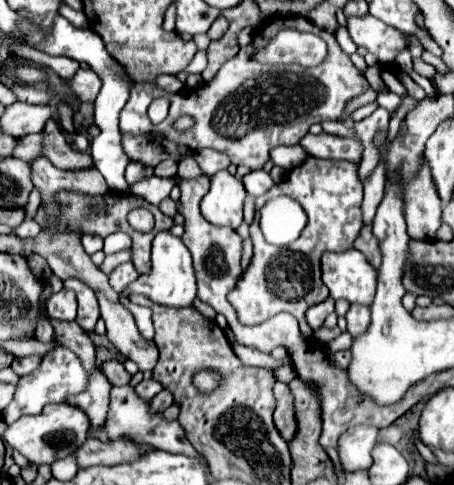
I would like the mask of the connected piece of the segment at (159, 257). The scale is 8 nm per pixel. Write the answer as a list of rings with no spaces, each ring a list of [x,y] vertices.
[[[169,230],[159,232],[153,240],[151,260],[153,260],[153,264],[151,264],[153,272],[149,272],[149,276],[139,276],[133,284],[129,284],[129,288],[123,292],[123,296],[127,296],[129,292],[137,292],[137,294],[149,296],[153,302],[163,304],[163,306],[173,306],[173,308],[191,306],[197,296],[197,284],[195,284],[191,252],[183,244],[183,240],[173,236]]]

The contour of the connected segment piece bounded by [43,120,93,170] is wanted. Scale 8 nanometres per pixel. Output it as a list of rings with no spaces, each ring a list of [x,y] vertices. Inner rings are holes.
[[[49,120],[43,130],[45,134],[45,156],[61,170],[87,170],[93,168],[93,158],[87,152],[77,152],[71,148],[57,120]]]

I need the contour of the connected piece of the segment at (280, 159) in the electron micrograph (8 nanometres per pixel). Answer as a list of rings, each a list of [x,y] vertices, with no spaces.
[[[277,146],[269,152],[269,156],[275,166],[281,166],[285,170],[295,168],[297,164],[301,164],[301,160],[307,158],[305,152],[301,152],[301,148],[297,148],[297,146]]]

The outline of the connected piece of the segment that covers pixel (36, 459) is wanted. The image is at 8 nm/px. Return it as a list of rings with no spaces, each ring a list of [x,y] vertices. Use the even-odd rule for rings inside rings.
[[[49,404],[43,414],[39,416],[23,416],[9,424],[5,430],[3,438],[5,442],[21,452],[31,464],[53,464],[55,460],[67,458],[73,454],[85,440],[87,440],[87,430],[89,430],[89,420],[85,420],[85,414],[69,404]]]

